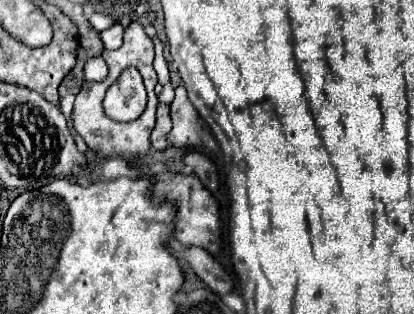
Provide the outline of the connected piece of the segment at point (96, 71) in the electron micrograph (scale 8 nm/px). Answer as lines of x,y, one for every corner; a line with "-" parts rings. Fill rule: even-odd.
98,56
98,58
88,60
88,62
86,62
86,66
84,66
84,76
86,76
86,80
102,82
102,80
108,76
108,66
106,66
104,58
102,58
102,56

